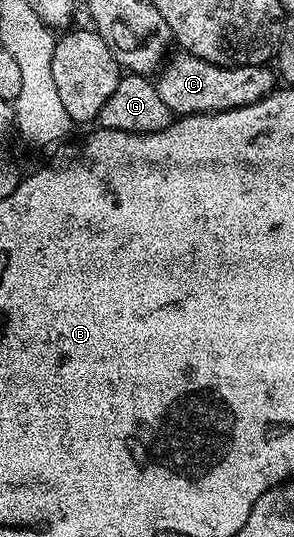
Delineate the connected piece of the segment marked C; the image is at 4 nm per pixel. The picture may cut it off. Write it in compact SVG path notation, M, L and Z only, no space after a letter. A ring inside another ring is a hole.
M173 55L159 69L154 80L162 102L166 102L166 106L170 106L177 117L193 116L199 112L225 112L231 108L250 106L269 96L278 84L277 73L273 69L272 73L268 66L260 62L244 62L248 64L232 68L228 64L211 64L197 56L179 55Z

